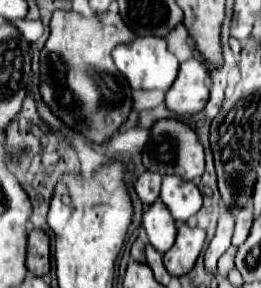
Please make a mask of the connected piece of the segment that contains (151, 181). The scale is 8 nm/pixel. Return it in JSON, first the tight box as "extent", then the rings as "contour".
{"extent":[134,172,162,204],"contour":[[[144,172],[138,176],[134,190],[144,204],[152,204],[160,196],[160,180],[162,176],[156,172]]]}

